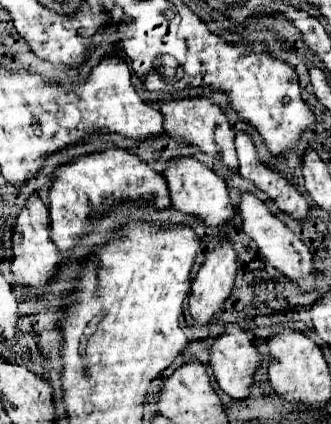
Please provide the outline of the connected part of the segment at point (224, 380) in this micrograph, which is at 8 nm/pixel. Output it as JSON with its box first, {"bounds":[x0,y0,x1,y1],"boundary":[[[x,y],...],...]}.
{"bounds":[211,324,261,400],"boundary":[[[229,324],[229,332],[213,340],[211,348],[211,368],[221,390],[233,400],[247,400],[251,396],[253,376],[261,366],[261,354],[255,348],[255,332],[245,332],[237,324]]]}

